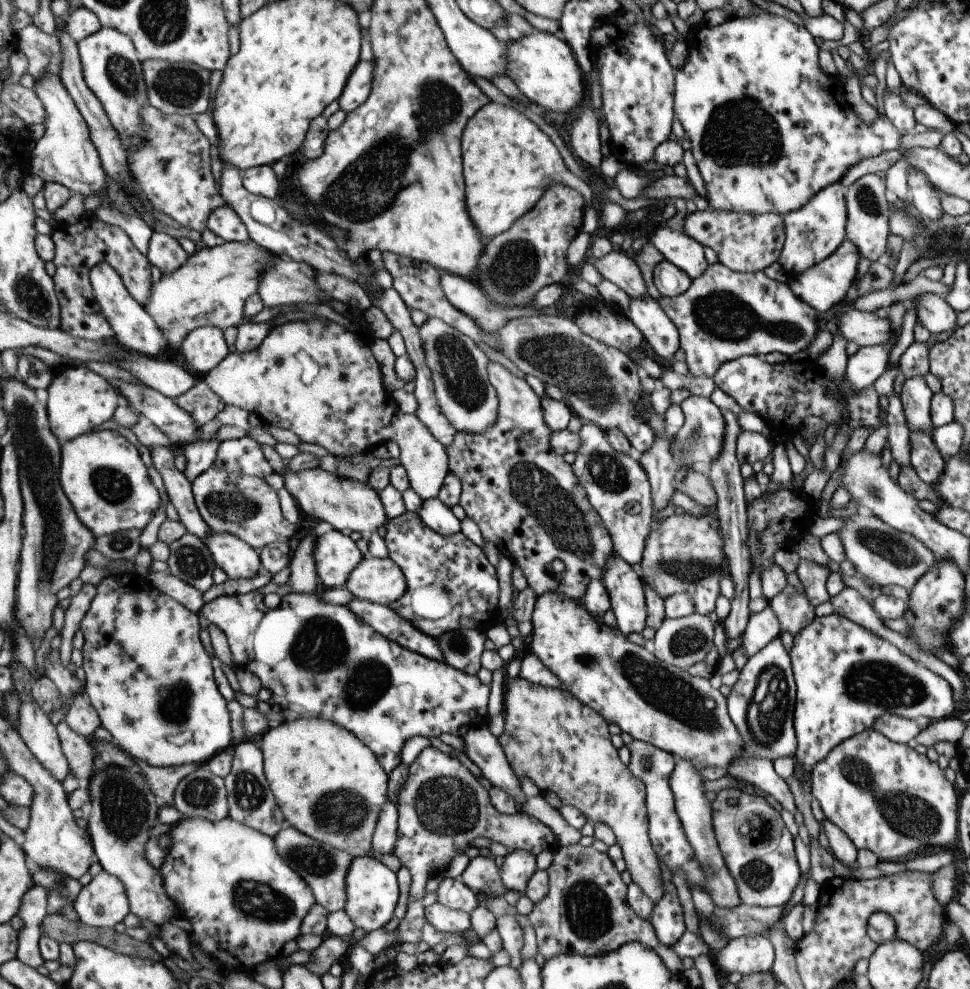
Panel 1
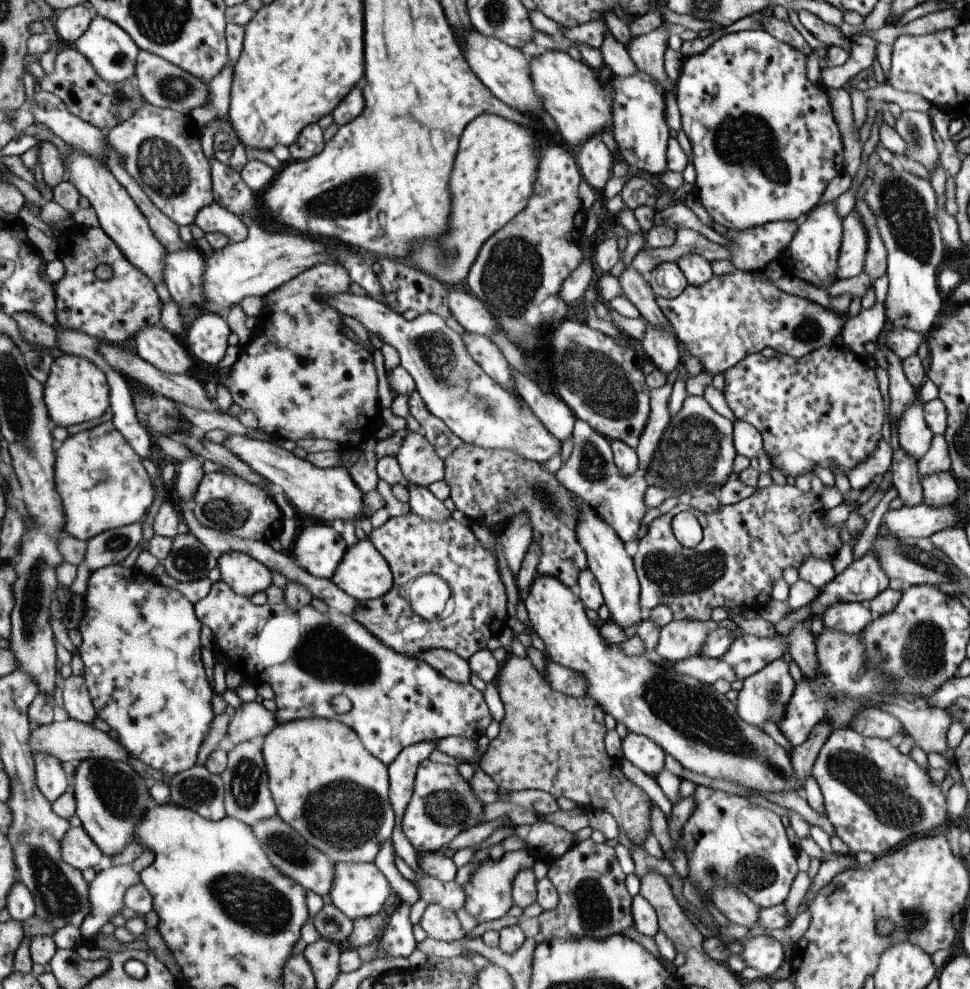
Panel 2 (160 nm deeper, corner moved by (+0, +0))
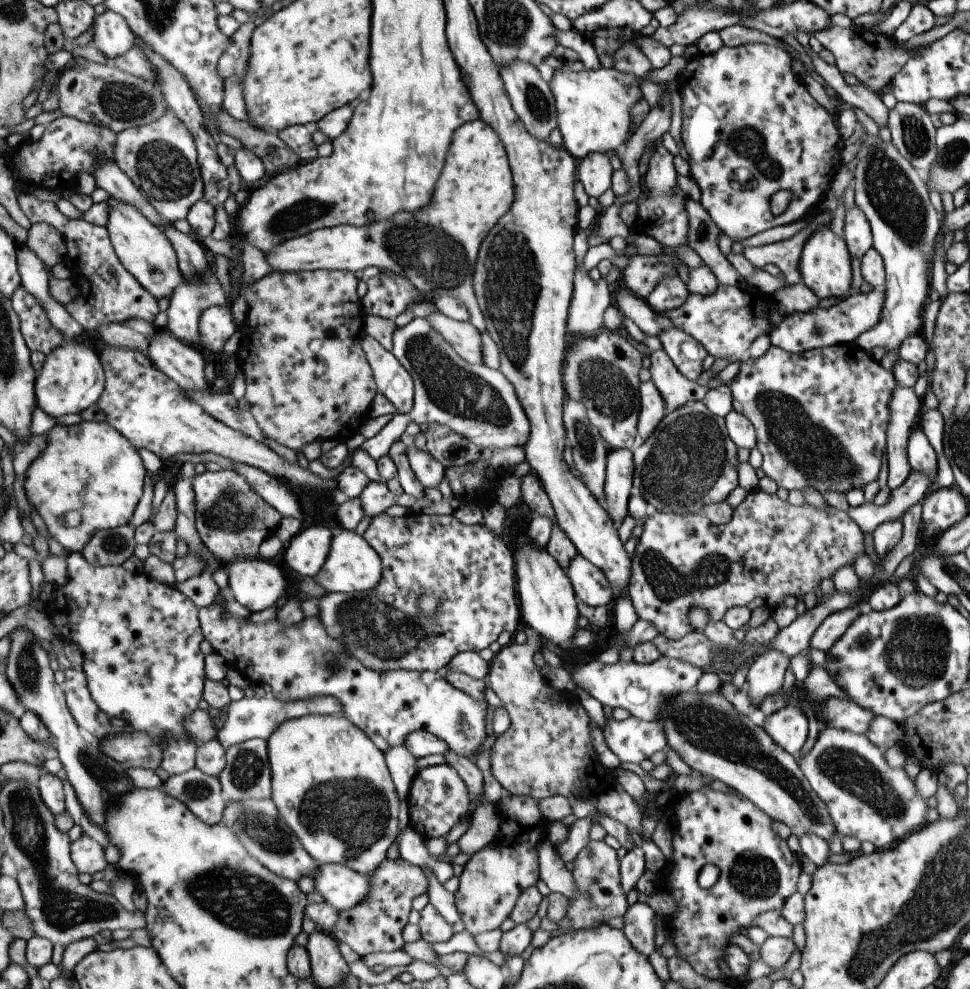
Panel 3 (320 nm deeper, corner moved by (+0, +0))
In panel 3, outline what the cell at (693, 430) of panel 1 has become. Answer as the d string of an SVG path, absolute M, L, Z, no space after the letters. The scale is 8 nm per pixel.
M701 401L687 403L663 415L653 432L631 449L634 473L630 494L641 496L650 511L697 514L703 505L725 501L733 488L738 486L735 450L736 446L727 434L724 419L715 416Z

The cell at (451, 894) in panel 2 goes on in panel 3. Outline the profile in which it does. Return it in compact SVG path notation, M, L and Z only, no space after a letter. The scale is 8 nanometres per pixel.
M399 857L395 860L386 859L382 866L369 876L373 881L373 891L370 892L369 899L346 911L338 911L338 921L331 934L340 942L352 946L359 956L367 956L371 952L400 951L406 943L401 930L405 928L406 916L409 916L413 908L413 900L425 894L429 888L425 872L421 867Z

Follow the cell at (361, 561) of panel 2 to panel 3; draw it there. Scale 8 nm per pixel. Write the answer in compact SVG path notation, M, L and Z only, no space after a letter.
M341 529L334 535L334 544L325 566L313 578L327 593L355 593L377 587L383 575L382 558L370 541L363 534L357 534L355 530Z

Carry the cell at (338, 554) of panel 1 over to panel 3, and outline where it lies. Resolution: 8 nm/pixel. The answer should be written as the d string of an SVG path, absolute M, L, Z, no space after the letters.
M322 526L303 529L284 549L284 562L302 579L318 575L334 544L335 531Z

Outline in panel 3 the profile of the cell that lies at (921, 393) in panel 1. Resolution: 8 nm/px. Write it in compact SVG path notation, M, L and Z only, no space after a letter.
M915 426L906 442L906 457L911 471L921 473L928 481L935 482L937 472L935 451L920 429Z

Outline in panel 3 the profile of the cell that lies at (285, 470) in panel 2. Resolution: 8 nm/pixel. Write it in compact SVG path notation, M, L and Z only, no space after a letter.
M98 344L98 347L106 368L106 390L103 391L98 406L105 414L105 420L119 429L138 449L150 450L165 463L174 460L177 454L213 452L237 463L257 466L287 482L296 492L328 492L336 502L343 499L336 478L323 480L308 468L303 470L298 465L287 464L265 443L217 420L167 373L159 370L146 353L105 344Z

